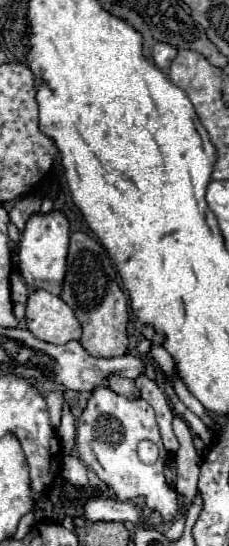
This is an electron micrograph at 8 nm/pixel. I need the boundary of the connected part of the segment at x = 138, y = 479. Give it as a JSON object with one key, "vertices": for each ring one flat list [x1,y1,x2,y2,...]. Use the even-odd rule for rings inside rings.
{"vertices":[[97,387,89,397,89,403,77,423,77,449,81,461,95,471,95,475,107,483,119,501,131,501,135,497,145,497,147,507,161,513,163,521,171,521,179,513,179,495,173,487,165,483,163,471,173,459,163,447,155,411,143,399,127,399,113,393,109,387],[143,439,151,439,159,447,159,459,151,465,143,463,137,455,137,445]]}

